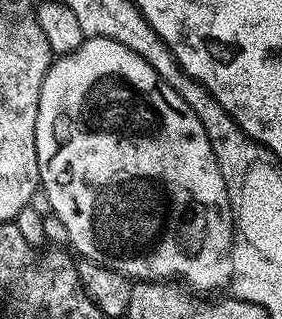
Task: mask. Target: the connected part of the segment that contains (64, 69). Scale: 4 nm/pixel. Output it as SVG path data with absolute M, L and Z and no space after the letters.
M87 38L81 48L72 54L59 56L52 61L47 70L45 80L41 84L41 100L37 108L37 124L35 125L35 143L37 144L37 168L41 194L47 197L53 213L59 217L71 246L80 255L80 259L95 262L98 266L112 270L121 277L135 282L170 283L171 278L180 278L188 282L195 290L215 290L218 286L226 287L231 276L228 258L228 243L223 243L223 234L230 235L233 230L231 201L225 188L225 180L221 176L221 168L213 156L213 148L209 144L209 136L205 136L205 128L201 128L201 120L181 100L181 96L149 65L137 52L125 48L117 40L108 38Z

